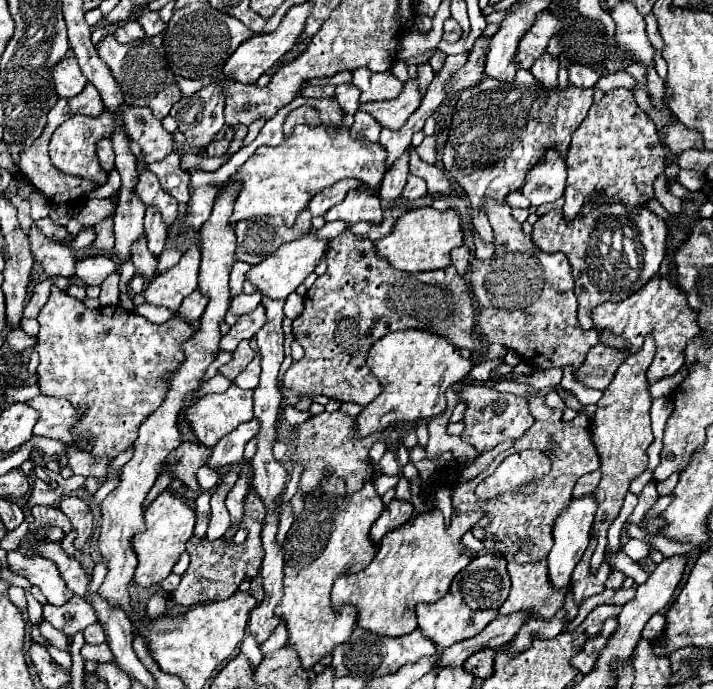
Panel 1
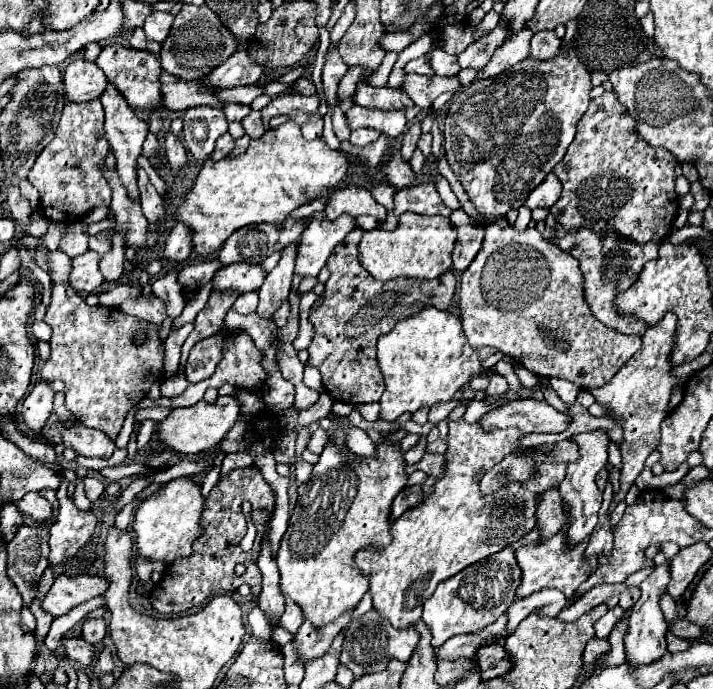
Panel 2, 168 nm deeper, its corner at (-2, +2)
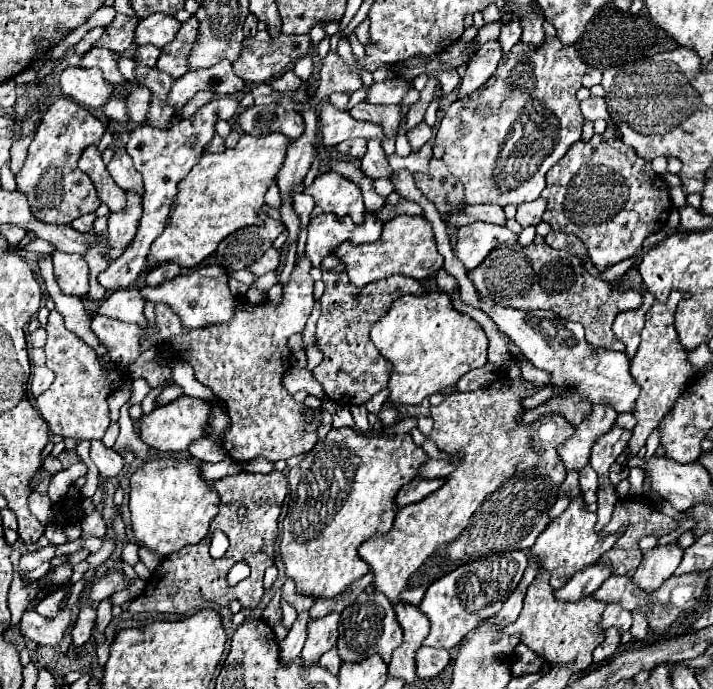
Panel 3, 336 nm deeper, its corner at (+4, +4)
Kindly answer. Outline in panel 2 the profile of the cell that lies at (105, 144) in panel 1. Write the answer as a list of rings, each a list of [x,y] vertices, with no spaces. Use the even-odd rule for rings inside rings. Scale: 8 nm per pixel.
[[[101,101],[89,103],[67,103],[61,121],[55,129],[53,141],[39,153],[27,179],[37,187],[41,195],[43,215],[51,221],[77,221],[87,211],[109,205],[111,189],[99,169],[109,151],[109,143],[103,131],[103,107]]]

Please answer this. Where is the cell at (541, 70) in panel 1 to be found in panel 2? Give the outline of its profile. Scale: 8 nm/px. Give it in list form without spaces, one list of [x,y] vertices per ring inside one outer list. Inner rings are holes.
[[[539,31],[531,37],[531,57],[535,59],[551,59],[561,47],[561,39],[557,39],[555,31]]]

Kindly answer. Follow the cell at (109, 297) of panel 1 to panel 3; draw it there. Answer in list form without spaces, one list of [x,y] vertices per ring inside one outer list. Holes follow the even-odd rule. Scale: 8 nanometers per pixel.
[[[135,193],[127,195],[127,207],[121,213],[111,213],[107,221],[107,263],[115,261],[125,251],[125,245],[129,245],[129,241],[133,239],[133,229],[137,229],[137,217],[141,217],[141,197],[137,197]]]

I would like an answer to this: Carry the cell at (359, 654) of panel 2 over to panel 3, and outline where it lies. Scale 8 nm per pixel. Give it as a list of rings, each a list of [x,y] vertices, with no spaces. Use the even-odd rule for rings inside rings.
[[[361,593],[345,613],[341,613],[337,651],[341,661],[363,661],[371,655],[379,655],[385,663],[391,661],[391,653],[403,643],[403,629],[395,617],[393,605],[383,593]]]

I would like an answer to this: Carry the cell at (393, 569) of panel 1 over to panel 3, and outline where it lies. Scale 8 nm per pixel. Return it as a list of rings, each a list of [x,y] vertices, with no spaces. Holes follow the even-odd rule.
[[[499,371],[499,377],[483,389],[457,393],[453,387],[449,387],[443,393],[447,393],[445,401],[437,407],[431,407],[435,427],[429,439],[433,439],[439,449],[447,453],[453,463],[457,463],[457,469],[443,479],[443,485],[435,493],[427,495],[419,503],[401,507],[389,533],[369,537],[359,547],[359,557],[371,567],[375,591],[383,593],[393,605],[419,605],[423,593],[433,581],[473,561],[475,557],[509,549],[529,549],[529,545],[533,545],[537,539],[537,533],[545,529],[547,511],[555,503],[559,485],[567,475],[557,457],[557,449],[563,441],[573,437],[575,427],[561,419],[561,415],[545,415],[533,425],[517,425],[517,413],[523,411],[521,399],[537,393],[533,383],[509,379],[503,371]]]

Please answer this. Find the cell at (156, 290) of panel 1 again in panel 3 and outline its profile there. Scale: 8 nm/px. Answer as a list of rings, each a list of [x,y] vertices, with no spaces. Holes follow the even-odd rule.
[[[95,315],[91,321],[91,329],[105,345],[113,363],[127,367],[139,359],[141,337],[145,335],[145,329],[141,329],[139,325],[123,323],[105,315]]]

